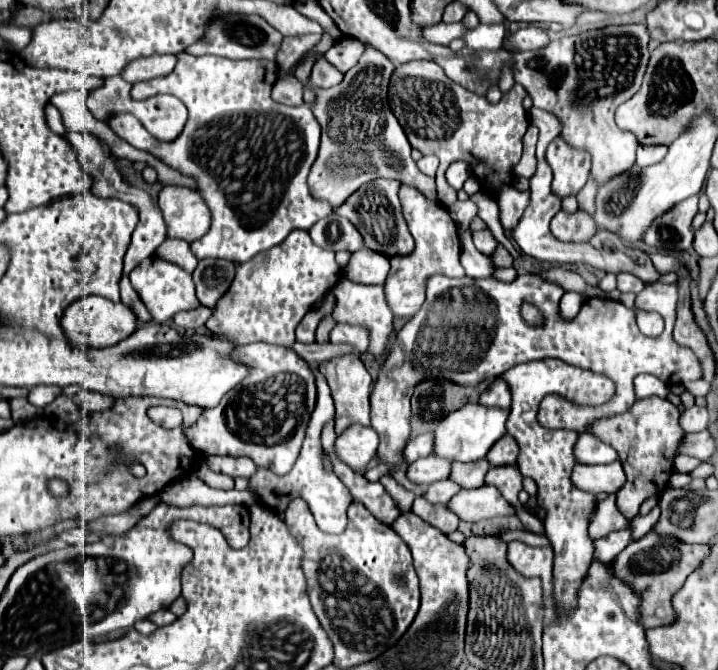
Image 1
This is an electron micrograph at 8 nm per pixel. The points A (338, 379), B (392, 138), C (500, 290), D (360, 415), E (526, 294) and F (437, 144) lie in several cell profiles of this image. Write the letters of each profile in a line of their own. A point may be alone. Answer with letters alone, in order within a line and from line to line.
A D
B
C E
F

